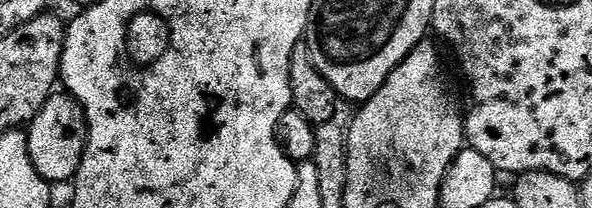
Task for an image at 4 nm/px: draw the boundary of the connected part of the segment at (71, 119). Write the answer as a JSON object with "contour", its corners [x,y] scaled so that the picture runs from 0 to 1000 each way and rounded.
{"contour":[[[115,447],[84,457],[68,543],[47,596],[46,644],[52,774],[84,889],[115,885],[130,856],[130,817],[150,688],[150,587],[144,558],[144,519],[132,476]]]}

